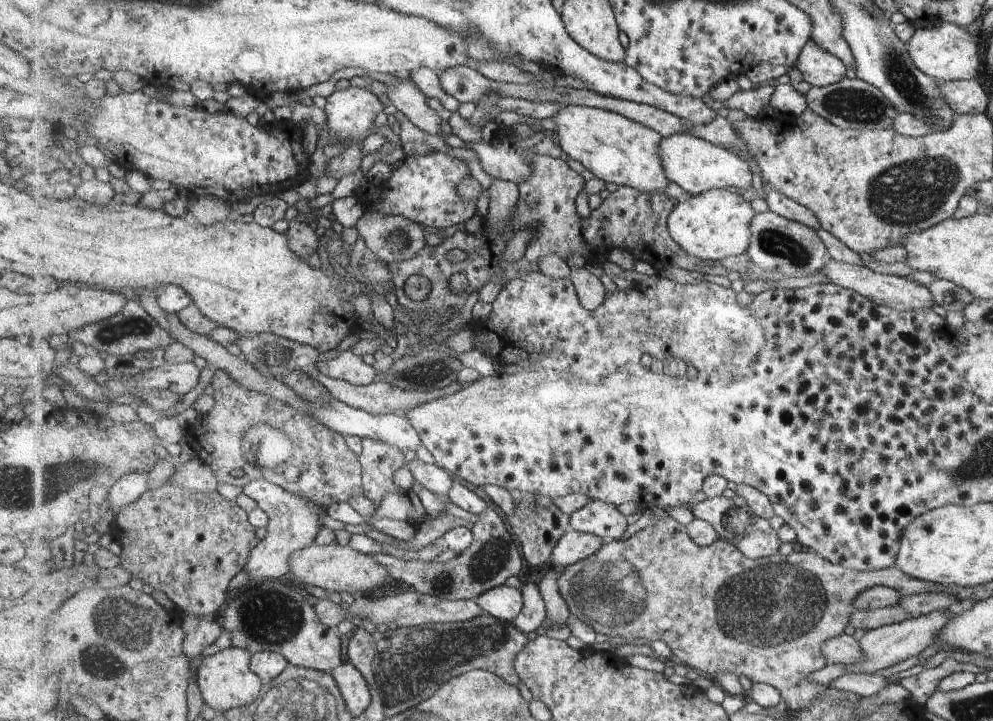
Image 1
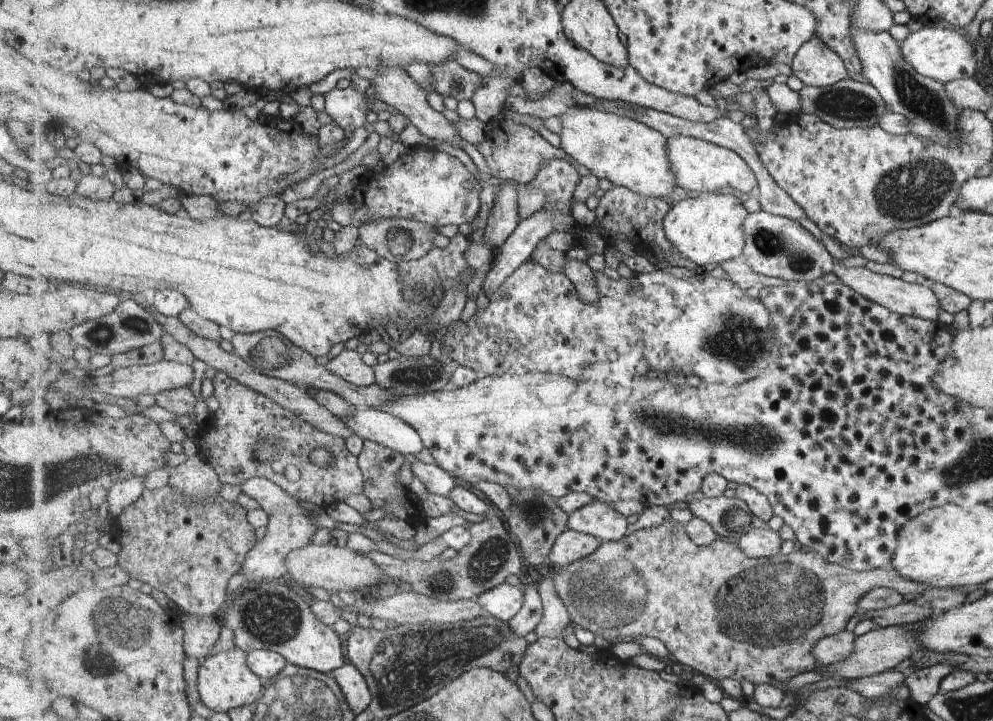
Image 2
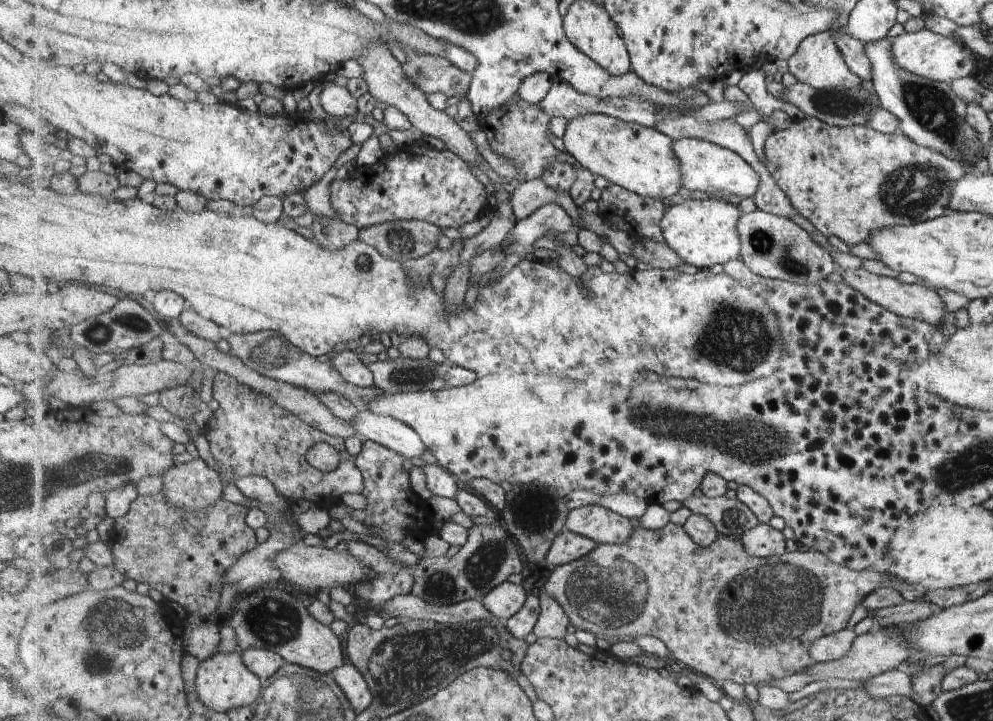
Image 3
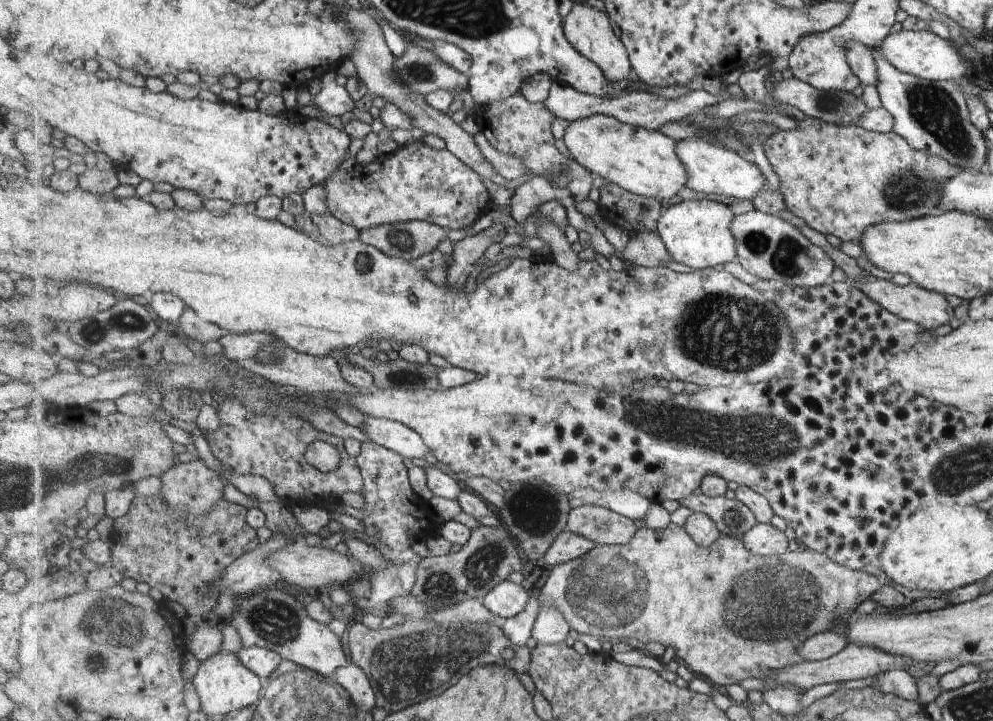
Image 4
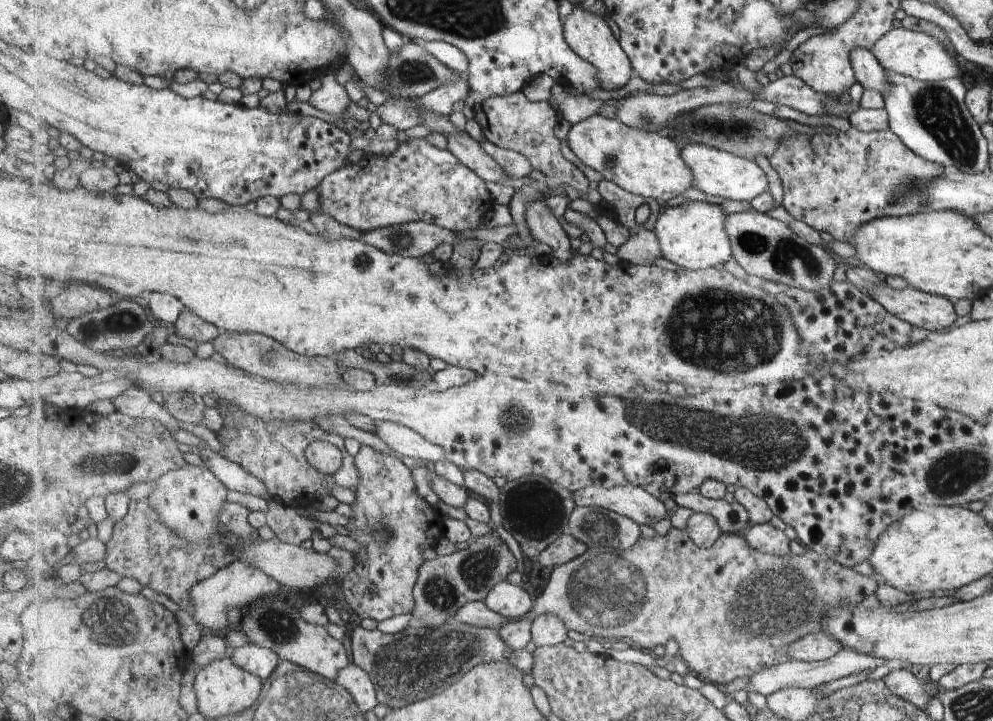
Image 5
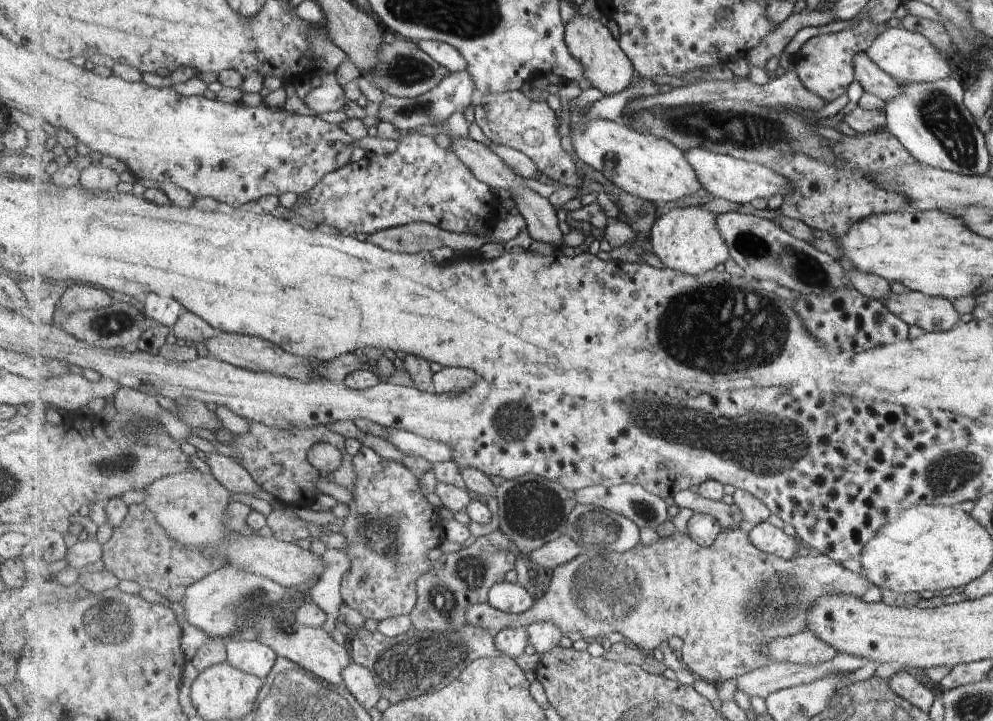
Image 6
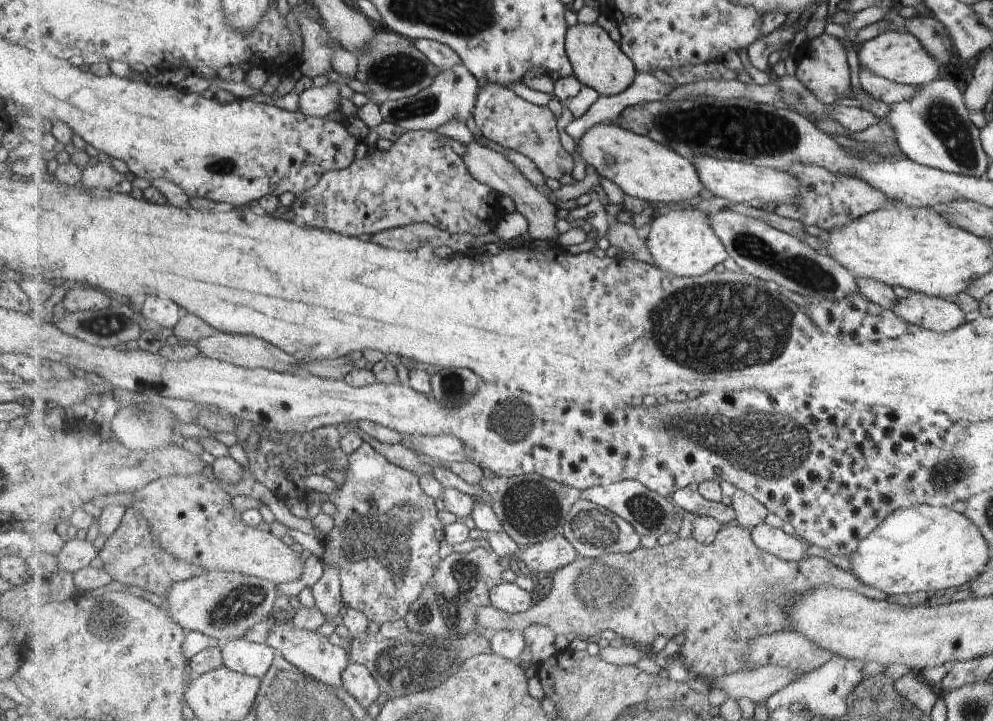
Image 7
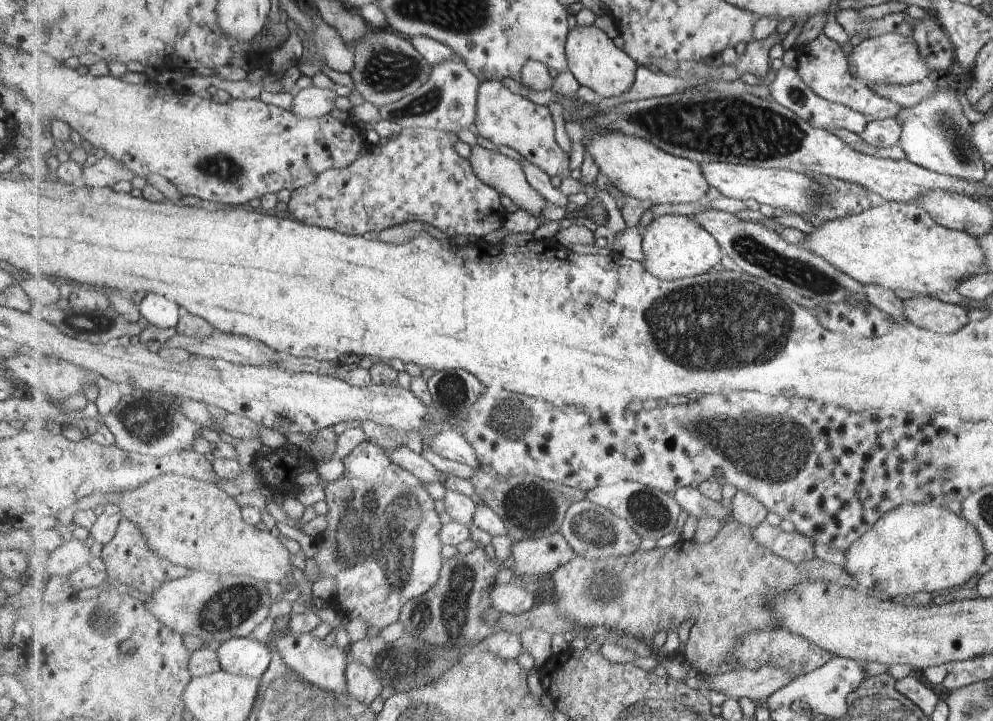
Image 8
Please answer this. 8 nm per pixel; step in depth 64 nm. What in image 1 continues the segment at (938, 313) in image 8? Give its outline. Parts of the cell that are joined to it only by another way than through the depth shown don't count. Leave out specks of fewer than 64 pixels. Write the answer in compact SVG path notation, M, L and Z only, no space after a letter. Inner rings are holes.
M830 259L821 270L831 283L847 287L873 299L876 303L885 305L896 311L916 311L921 309L931 309L933 303L929 289L913 281L905 280L903 277L895 275L884 275L867 268L865 265L849 264L842 261Z

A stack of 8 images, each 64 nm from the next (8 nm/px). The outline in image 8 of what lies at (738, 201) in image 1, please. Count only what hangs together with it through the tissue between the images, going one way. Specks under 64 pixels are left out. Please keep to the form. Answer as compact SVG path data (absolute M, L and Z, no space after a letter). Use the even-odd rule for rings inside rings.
M666 214L652 220L647 226L643 248L645 266L657 278L674 281L711 272L725 255L717 237L689 215Z

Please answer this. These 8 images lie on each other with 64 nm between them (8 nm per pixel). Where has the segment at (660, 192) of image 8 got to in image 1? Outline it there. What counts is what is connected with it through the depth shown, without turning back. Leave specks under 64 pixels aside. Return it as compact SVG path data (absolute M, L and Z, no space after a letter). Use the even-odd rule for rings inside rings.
M567 105L551 118L557 126L558 144L571 159L583 164L590 175L614 182L619 187L629 185L646 193L659 193L669 186L663 159L660 155L660 142L664 136L644 124L629 120L622 114L587 105Z

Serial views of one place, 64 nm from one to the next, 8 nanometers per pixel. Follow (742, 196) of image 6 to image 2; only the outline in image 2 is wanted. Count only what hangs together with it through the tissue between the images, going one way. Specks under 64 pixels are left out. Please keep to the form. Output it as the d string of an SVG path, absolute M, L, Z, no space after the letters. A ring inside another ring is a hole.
M678 136L668 140L668 156L676 175L676 184L699 194L717 193L723 188L734 188L738 193L756 194L758 178L749 163L737 151L695 137Z

